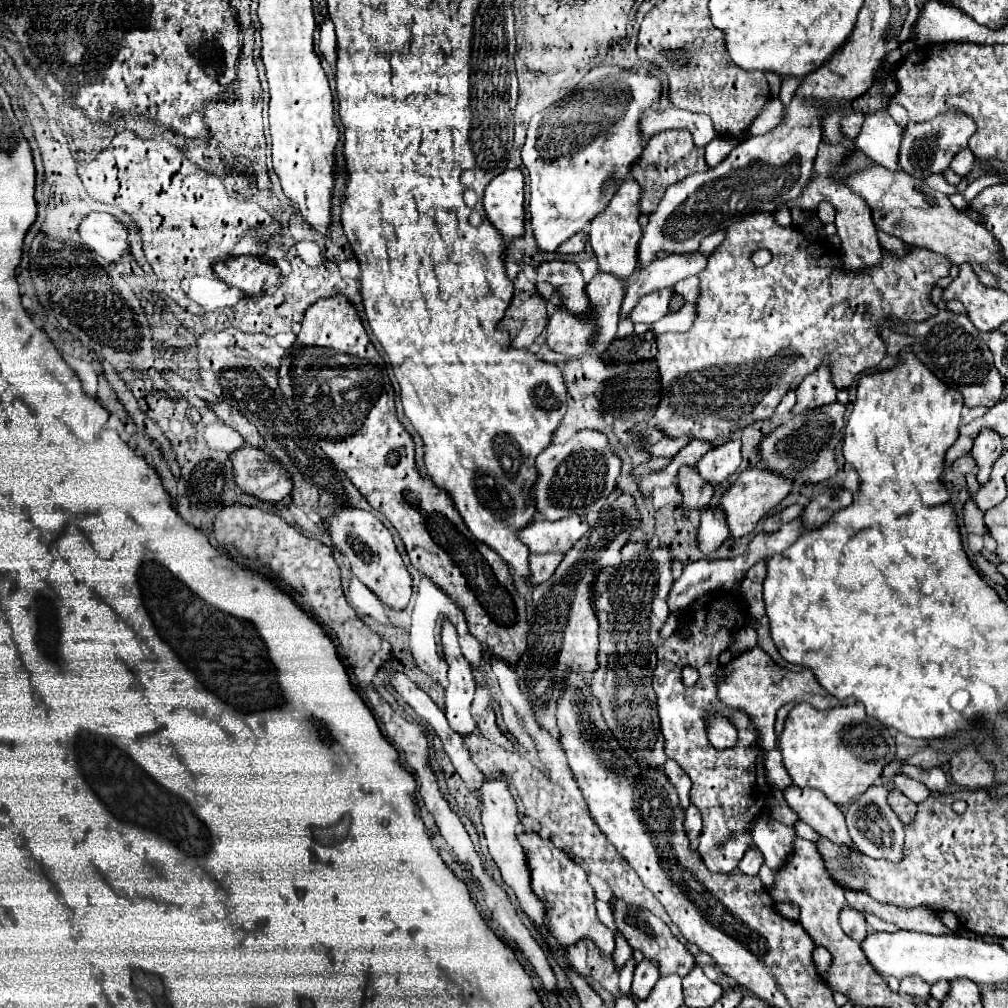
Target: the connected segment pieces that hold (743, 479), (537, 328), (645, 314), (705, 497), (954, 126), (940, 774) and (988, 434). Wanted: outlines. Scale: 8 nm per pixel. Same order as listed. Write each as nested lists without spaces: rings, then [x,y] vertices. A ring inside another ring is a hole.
[[[755,468],[745,470],[731,484],[731,490],[725,490],[719,504],[715,506],[717,510],[721,510],[725,514],[725,522],[729,526],[731,538],[741,538],[741,536],[747,536],[749,532],[753,532],[757,520],[767,516],[789,494],[791,486],[793,486],[791,478],[781,478],[781,476],[777,476],[773,472],[767,472],[767,470],[755,470]]]
[[[523,272],[517,274],[513,286],[513,300],[505,312],[505,318],[499,322],[499,330],[505,330],[511,336],[509,346],[529,348],[547,324],[545,300]]]
[[[663,288],[657,290],[653,294],[647,294],[645,298],[641,298],[641,302],[631,310],[629,318],[633,324],[643,322],[643,324],[653,324],[657,320],[661,320],[667,310],[669,310],[669,300],[673,296],[673,288]]]
[[[687,466],[679,468],[677,484],[679,484],[679,492],[683,496],[681,508],[685,512],[689,512],[689,510],[701,512],[709,506],[709,500],[713,496],[713,486],[709,482],[705,482],[695,468],[687,468]]]
[[[957,112],[939,114],[937,118],[923,122],[923,124],[909,122],[909,126],[903,134],[903,140],[901,140],[899,168],[905,170],[909,176],[923,178],[923,180],[933,174],[943,174],[945,168],[951,164],[953,154],[967,146],[967,140],[973,136],[973,132],[975,132],[973,118],[969,118],[965,114],[957,114]]]
[[[943,768],[919,770],[917,780],[923,782],[931,792],[945,792],[949,786],[949,778],[947,778],[947,772],[943,772]]]
[[[983,428],[979,432],[979,436],[975,438],[975,444],[973,444],[973,450],[971,450],[971,456],[975,458],[977,462],[977,480],[979,484],[987,484],[989,482],[989,474],[991,474],[991,468],[995,464],[995,460],[1003,454],[1003,444],[1001,444],[1001,436],[991,430],[991,428]]]

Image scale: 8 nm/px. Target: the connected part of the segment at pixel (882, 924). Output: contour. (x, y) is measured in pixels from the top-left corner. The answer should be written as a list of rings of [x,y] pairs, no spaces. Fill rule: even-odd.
[[[865,916],[865,920],[867,920],[867,924],[873,928],[873,930],[877,930],[877,932],[881,932],[881,930],[885,930],[885,932],[895,932],[895,930],[899,930],[895,924],[889,924],[889,922],[885,922],[885,920],[881,920],[881,918],[877,918],[877,916]]]

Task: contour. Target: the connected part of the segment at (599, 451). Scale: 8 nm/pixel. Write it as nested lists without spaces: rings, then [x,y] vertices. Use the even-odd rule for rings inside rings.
[[[581,430],[565,444],[549,446],[537,456],[537,482],[531,496],[537,512],[545,520],[561,520],[573,514],[589,514],[601,510],[607,496],[615,490],[621,460],[611,454],[607,438],[597,430]]]

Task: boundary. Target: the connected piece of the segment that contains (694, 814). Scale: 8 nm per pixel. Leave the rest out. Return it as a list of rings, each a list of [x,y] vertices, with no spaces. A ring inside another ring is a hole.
[[[689,804],[689,808],[687,808],[685,828],[687,828],[687,834],[689,834],[691,840],[701,834],[701,814],[699,814],[699,810],[697,810],[695,804]]]

